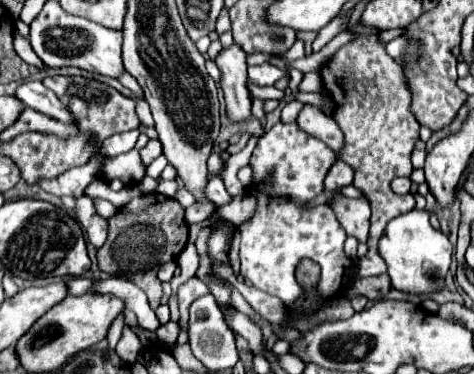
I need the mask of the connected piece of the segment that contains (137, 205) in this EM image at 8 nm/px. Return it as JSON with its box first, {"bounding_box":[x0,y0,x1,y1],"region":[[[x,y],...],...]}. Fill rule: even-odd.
{"bounding_box":[97,193,189,309],"region":[[[149,193],[139,195],[131,199],[125,207],[121,207],[113,217],[107,219],[109,223],[109,237],[105,241],[105,247],[97,251],[99,267],[107,273],[115,273],[137,287],[141,287],[147,297],[149,305],[153,309],[159,307],[161,299],[161,281],[157,277],[157,271],[163,263],[175,261],[177,255],[185,249],[189,239],[189,225],[185,221],[185,209],[179,205],[179,201]],[[123,235],[123,239],[119,239]]]}

